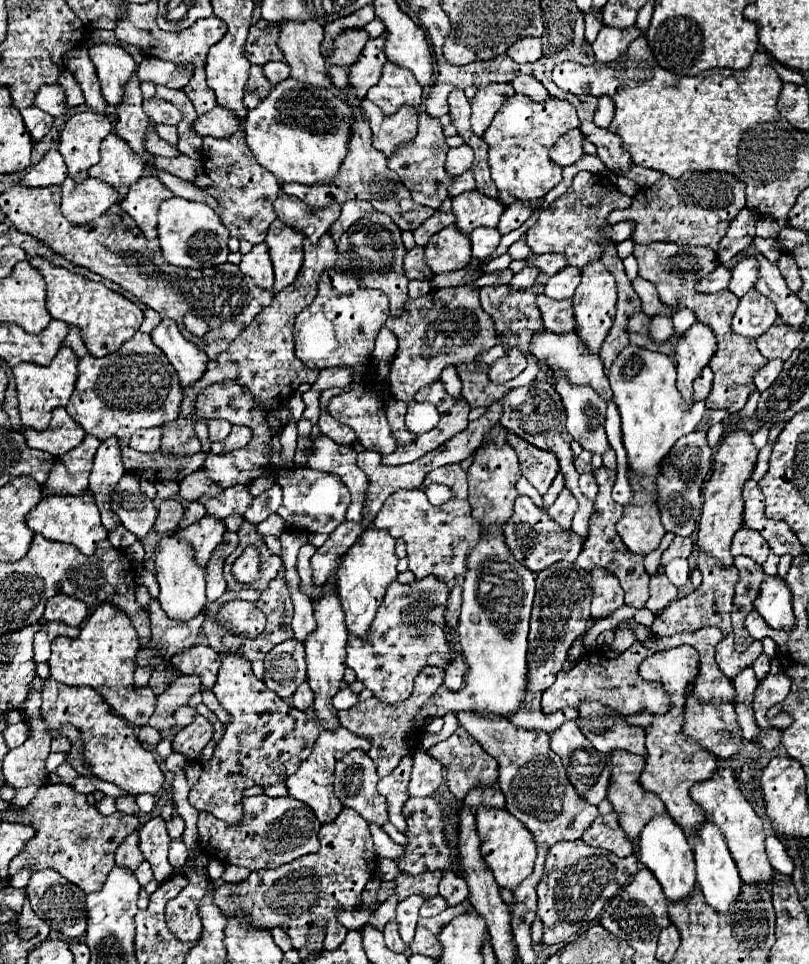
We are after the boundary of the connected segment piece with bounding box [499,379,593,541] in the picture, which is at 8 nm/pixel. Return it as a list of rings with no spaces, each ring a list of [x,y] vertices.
[[[535,379],[529,385],[511,389],[507,395],[503,395],[503,399],[499,399],[499,403],[503,407],[503,413],[501,413],[499,423],[503,427],[507,427],[517,437],[529,441],[531,445],[541,447],[541,449],[547,449],[547,451],[553,451],[559,457],[561,473],[565,475],[565,487],[579,501],[579,509],[577,509],[577,513],[573,517],[573,527],[571,529],[581,537],[581,541],[585,541],[587,539],[587,531],[589,531],[589,519],[591,519],[591,513],[593,513],[593,501],[585,499],[581,495],[581,491],[579,491],[579,485],[577,485],[579,473],[573,467],[573,455],[571,455],[571,447],[569,447],[569,443],[573,441],[573,437],[565,429],[565,409],[563,409],[563,403],[559,399],[559,393],[553,389],[551,383]]]

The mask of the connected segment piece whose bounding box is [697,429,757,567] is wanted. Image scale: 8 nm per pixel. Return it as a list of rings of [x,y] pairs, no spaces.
[[[735,429],[717,447],[713,475],[709,477],[709,481],[705,485],[705,491],[703,491],[705,501],[703,501],[703,511],[701,511],[699,531],[697,531],[697,549],[701,553],[707,553],[707,555],[715,557],[725,567],[733,565],[729,545],[731,545],[733,535],[743,527],[743,497],[741,497],[741,491],[743,491],[743,483],[753,473],[755,461],[757,461],[757,449],[751,443],[751,435],[743,429]]]

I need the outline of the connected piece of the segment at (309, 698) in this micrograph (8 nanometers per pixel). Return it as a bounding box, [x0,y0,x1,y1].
[293,681,313,711]

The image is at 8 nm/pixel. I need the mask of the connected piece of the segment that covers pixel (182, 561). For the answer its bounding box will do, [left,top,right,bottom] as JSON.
[155,537,205,621]

